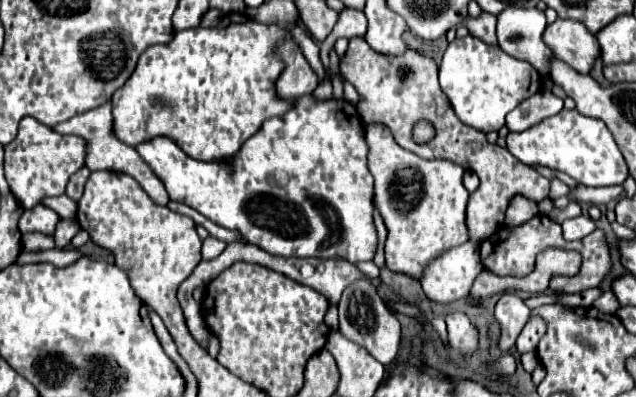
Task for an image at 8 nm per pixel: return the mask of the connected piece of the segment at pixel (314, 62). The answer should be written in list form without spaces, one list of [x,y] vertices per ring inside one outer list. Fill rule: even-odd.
[[[298,24],[296,28],[294,28],[294,40],[296,40],[296,44],[302,48],[302,52],[306,54],[306,60],[310,62],[310,66],[314,68],[314,72],[318,74],[318,78],[320,78],[320,82],[324,82],[326,80],[326,72],[324,72],[324,66],[322,66],[322,62],[320,62],[320,56],[318,56],[318,44],[306,34],[306,30],[304,30],[304,26],[302,24]]]

